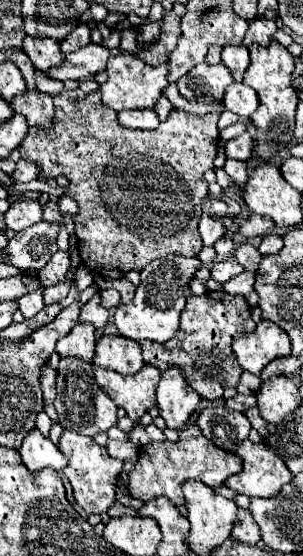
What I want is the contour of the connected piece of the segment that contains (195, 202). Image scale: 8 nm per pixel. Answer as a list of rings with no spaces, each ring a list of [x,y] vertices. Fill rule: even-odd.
[[[74,89],[74,91],[62,91],[54,97],[54,107],[56,107],[56,115],[54,115],[54,127],[50,131],[42,131],[42,129],[28,129],[28,135],[26,139],[22,141],[20,145],[20,153],[22,153],[22,159],[30,159],[34,163],[38,163],[42,167],[42,175],[40,179],[48,179],[48,177],[56,177],[56,175],[66,175],[70,179],[70,195],[80,203],[78,207],[78,213],[74,215],[74,223],[76,223],[76,237],[78,237],[78,251],[80,251],[80,259],[84,263],[84,267],[88,267],[94,275],[100,275],[100,277],[108,277],[108,279],[118,279],[118,277],[124,277],[128,271],[136,269],[136,271],[142,271],[152,259],[158,259],[158,257],[166,257],[166,255],[182,255],[182,257],[196,257],[202,249],[202,237],[198,233],[198,221],[200,221],[200,203],[204,197],[208,197],[208,183],[204,181],[204,173],[208,169],[214,169],[214,157],[218,153],[218,129],[216,129],[216,123],[224,111],[224,107],[212,111],[212,113],[206,113],[206,115],[192,115],[188,111],[182,111],[178,107],[174,107],[168,115],[166,121],[162,121],[156,129],[152,131],[128,131],[124,127],[118,127],[118,119],[116,119],[116,113],[102,105],[100,101],[100,95],[98,91],[96,93],[84,93],[80,89]]]

